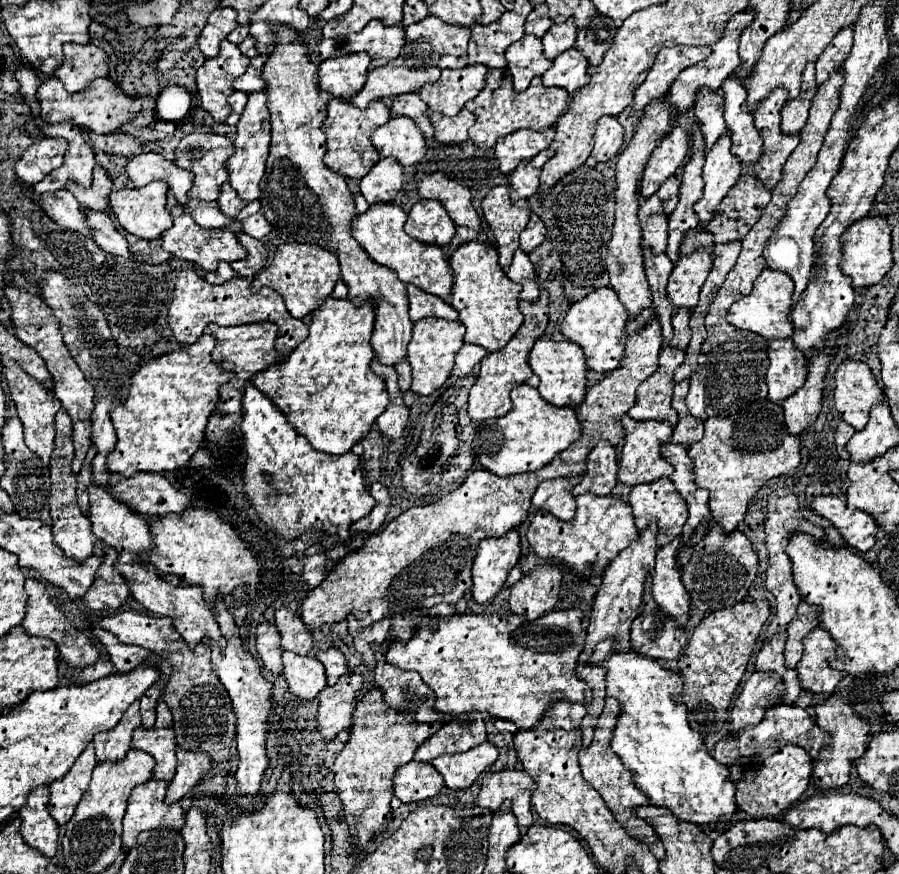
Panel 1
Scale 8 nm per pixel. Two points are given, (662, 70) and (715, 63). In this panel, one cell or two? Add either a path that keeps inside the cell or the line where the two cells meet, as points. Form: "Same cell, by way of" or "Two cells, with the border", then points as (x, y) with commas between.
Two cells, with the border (669, 89), (682, 70), (697, 64), (700, 60), (704, 60), (704, 58), (709, 56), (709, 53), (712, 52), (711, 46)

